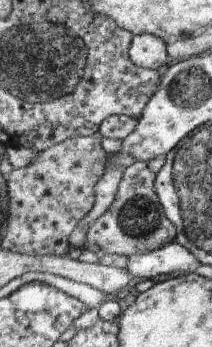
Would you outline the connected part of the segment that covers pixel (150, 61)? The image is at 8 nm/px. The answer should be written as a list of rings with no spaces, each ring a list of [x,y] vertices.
[[[150,33],[135,35],[130,47],[130,58],[135,65],[152,69],[153,71],[164,71],[170,59],[169,45],[160,37]]]

